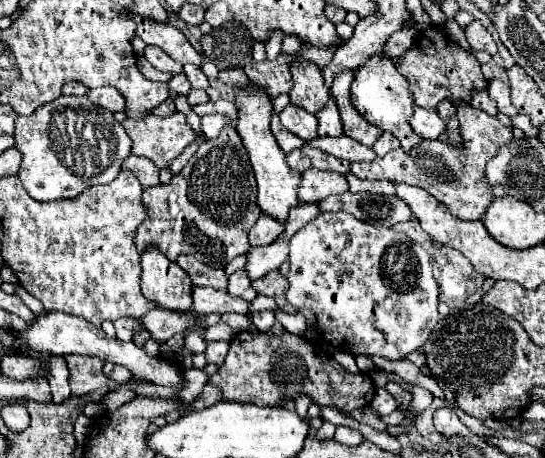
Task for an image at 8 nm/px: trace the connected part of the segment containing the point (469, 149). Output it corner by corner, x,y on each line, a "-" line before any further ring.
455,104
459,118
459,134
463,140
463,148
449,146
437,140
421,140
419,148
411,152
403,152
401,148
391,150
383,158
375,158
373,162
355,162
351,164
351,172
359,178
369,180
389,180
389,182
405,182
417,188
427,190
439,202
451,208
451,212
463,220
481,220
487,212
493,196
491,184
485,178
485,166
499,152
501,146
513,142
513,130
503,126
497,118
485,114
483,110
473,108
471,104

